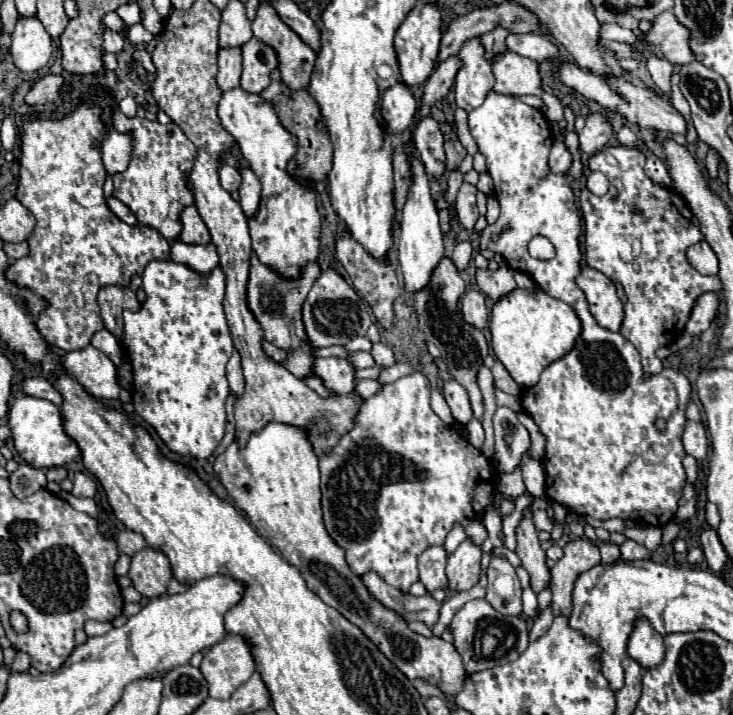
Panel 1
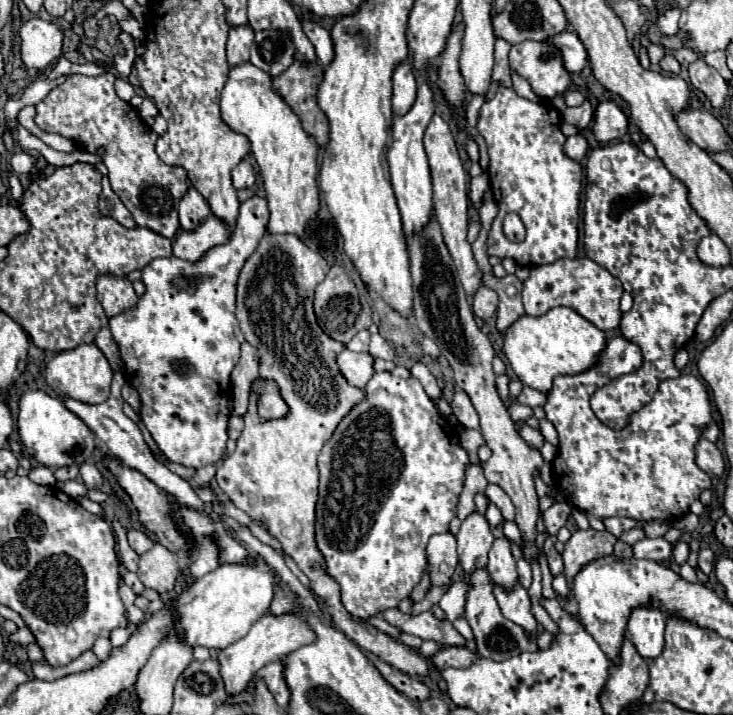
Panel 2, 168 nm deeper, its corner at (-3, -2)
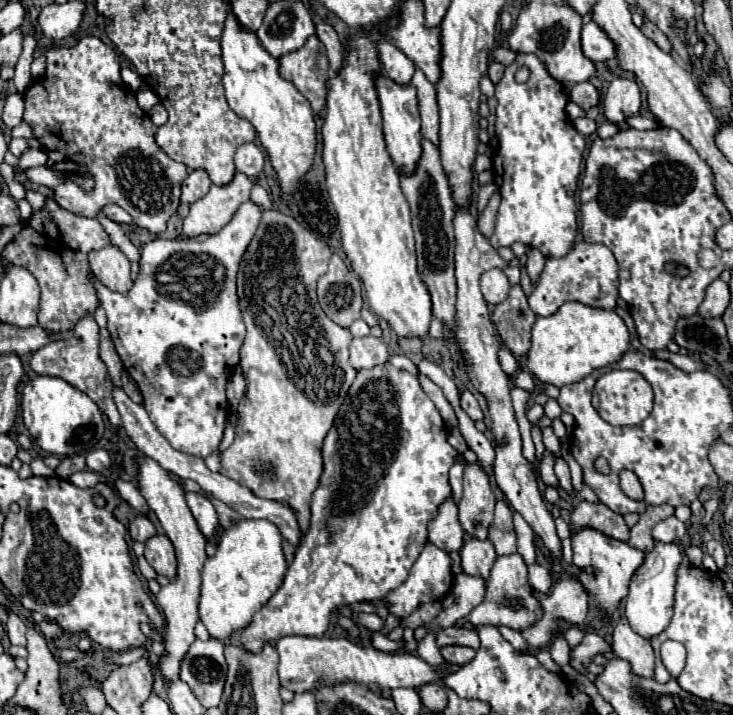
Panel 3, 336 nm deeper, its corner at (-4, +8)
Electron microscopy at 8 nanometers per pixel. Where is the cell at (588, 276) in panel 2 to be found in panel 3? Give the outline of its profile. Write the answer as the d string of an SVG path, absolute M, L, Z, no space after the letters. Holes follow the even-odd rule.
M574 244L568 256L564 258L548 258L544 270L540 272L538 282L532 284L532 294L528 296L528 304L534 314L550 316L564 302L576 300L592 308L614 310L618 300L618 264L614 254L604 244Z

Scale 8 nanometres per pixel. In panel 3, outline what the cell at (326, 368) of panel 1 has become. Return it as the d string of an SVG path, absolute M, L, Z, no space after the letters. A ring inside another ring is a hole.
M364 336L364 338L354 338L350 342L350 364L356 370L362 368L374 368L378 364L388 362L388 348L384 340L374 338L374 336Z

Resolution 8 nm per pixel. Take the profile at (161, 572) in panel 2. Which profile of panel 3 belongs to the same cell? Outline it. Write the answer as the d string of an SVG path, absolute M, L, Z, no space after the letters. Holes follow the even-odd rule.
M156 534L146 542L146 550L144 550L144 558L148 560L148 564L156 570L156 574L162 574L166 578L174 578L176 576L176 556L174 556L174 546L170 542L170 538L166 538L164 534Z

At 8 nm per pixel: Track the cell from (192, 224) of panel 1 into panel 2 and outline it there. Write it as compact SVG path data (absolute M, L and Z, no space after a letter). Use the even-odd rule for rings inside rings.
M189 188L185 192L185 196L181 198L179 204L179 222L181 228L193 228L193 224L201 224L201 220L205 220L205 216L209 216L209 204L205 202L205 198L199 194L197 188Z

